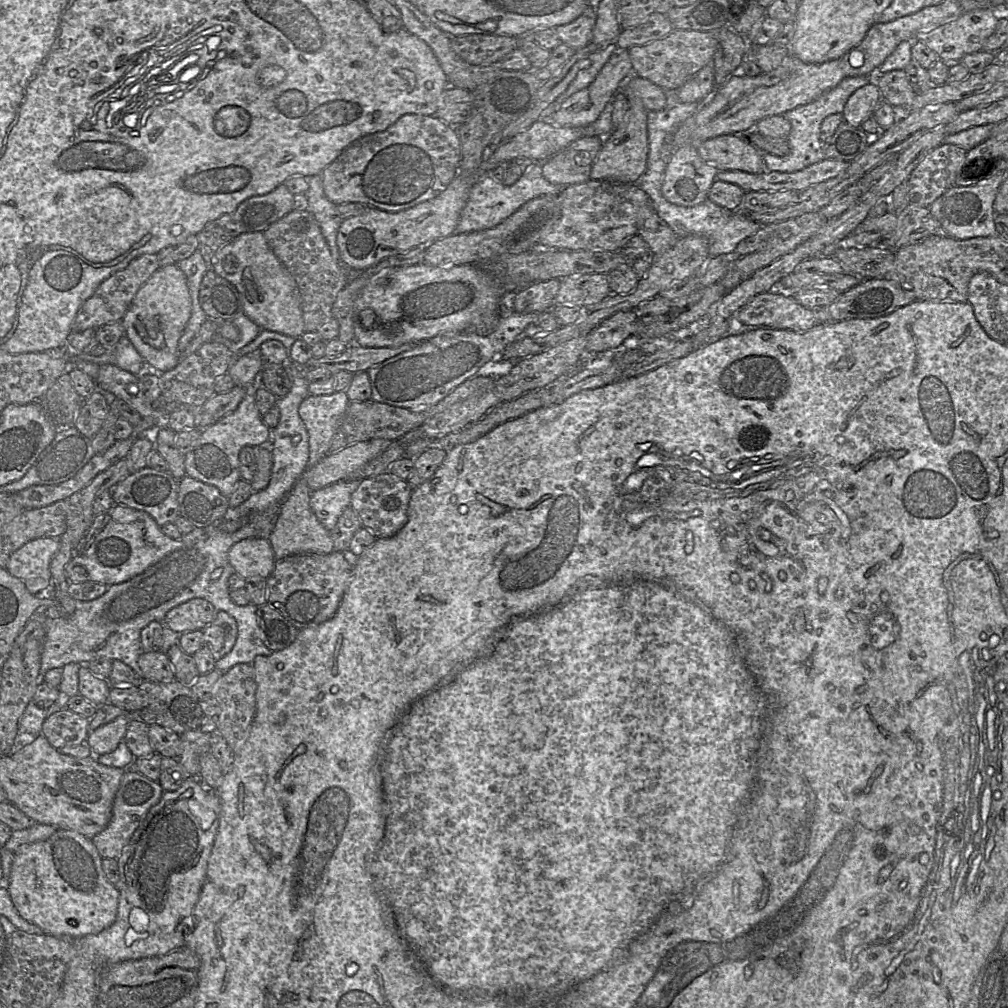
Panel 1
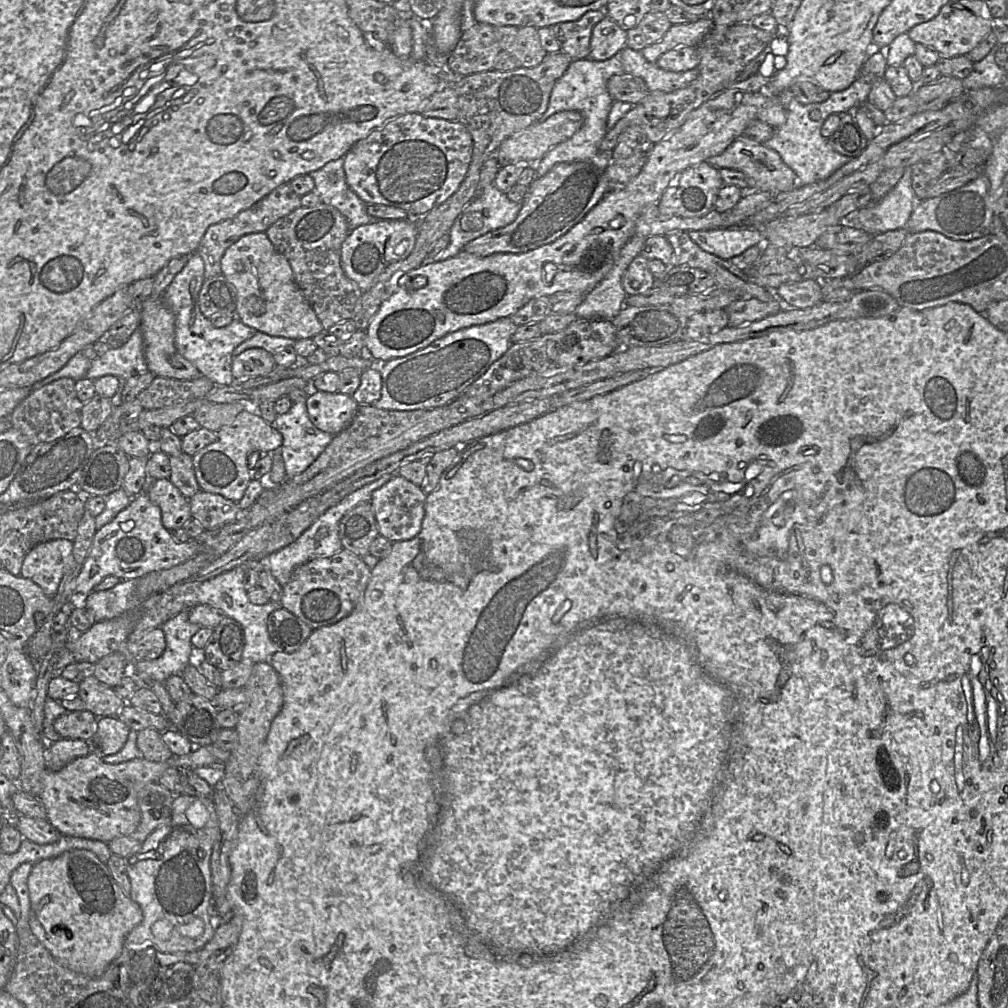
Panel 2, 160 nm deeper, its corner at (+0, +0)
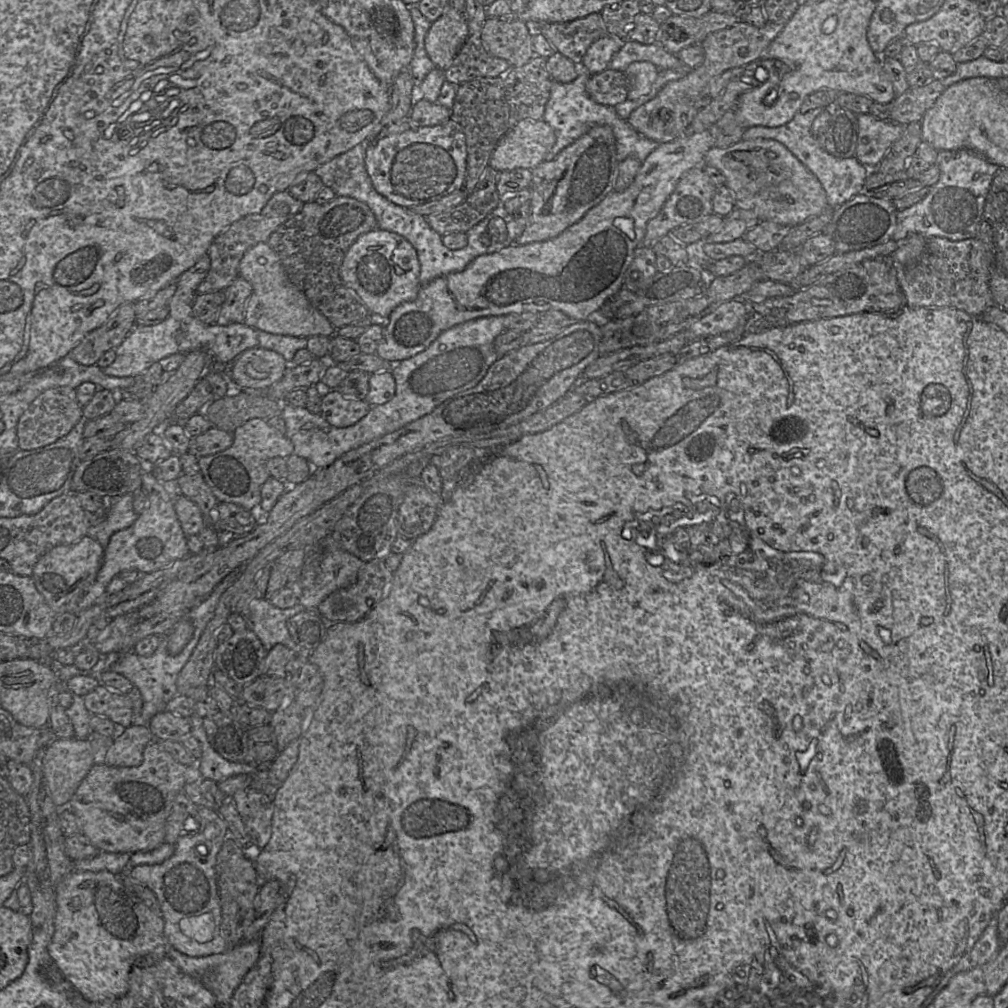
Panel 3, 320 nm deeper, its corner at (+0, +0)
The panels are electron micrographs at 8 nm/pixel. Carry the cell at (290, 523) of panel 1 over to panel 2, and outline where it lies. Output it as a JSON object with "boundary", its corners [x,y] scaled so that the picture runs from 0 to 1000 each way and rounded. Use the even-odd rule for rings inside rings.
{"boundary":[[[313,389],[304,398],[310,420],[330,433],[340,428],[354,411],[356,401],[349,393],[337,389]]]}

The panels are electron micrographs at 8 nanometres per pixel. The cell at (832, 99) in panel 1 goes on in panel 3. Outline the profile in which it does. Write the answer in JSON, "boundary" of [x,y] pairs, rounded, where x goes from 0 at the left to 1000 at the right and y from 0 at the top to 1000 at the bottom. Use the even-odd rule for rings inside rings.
{"boundary":[[[812,106],[800,112],[791,111],[787,117],[772,126],[746,125],[738,129],[735,139],[749,137],[767,138],[777,143],[805,172],[807,172],[819,191],[820,203],[829,206],[856,190],[856,185],[863,167],[854,163],[849,157],[830,157],[818,150],[805,131],[807,119],[818,109]]]}

